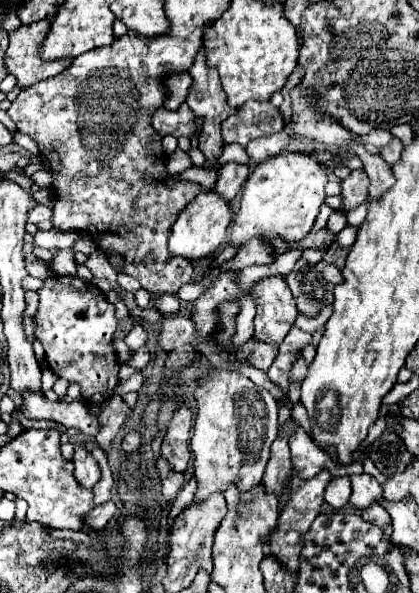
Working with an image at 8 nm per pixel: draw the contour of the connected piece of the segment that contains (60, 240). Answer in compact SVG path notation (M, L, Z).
M52 228L48 231L37 231L34 234L34 245L48 250L53 248L68 249L68 247L74 247L76 239L78 239L78 233L74 233L74 231L63 233Z

